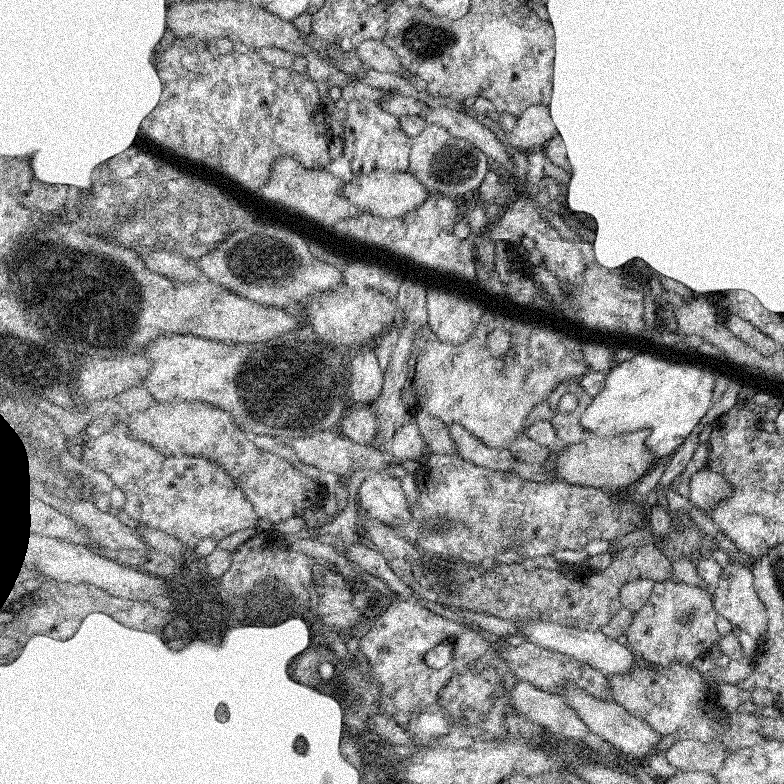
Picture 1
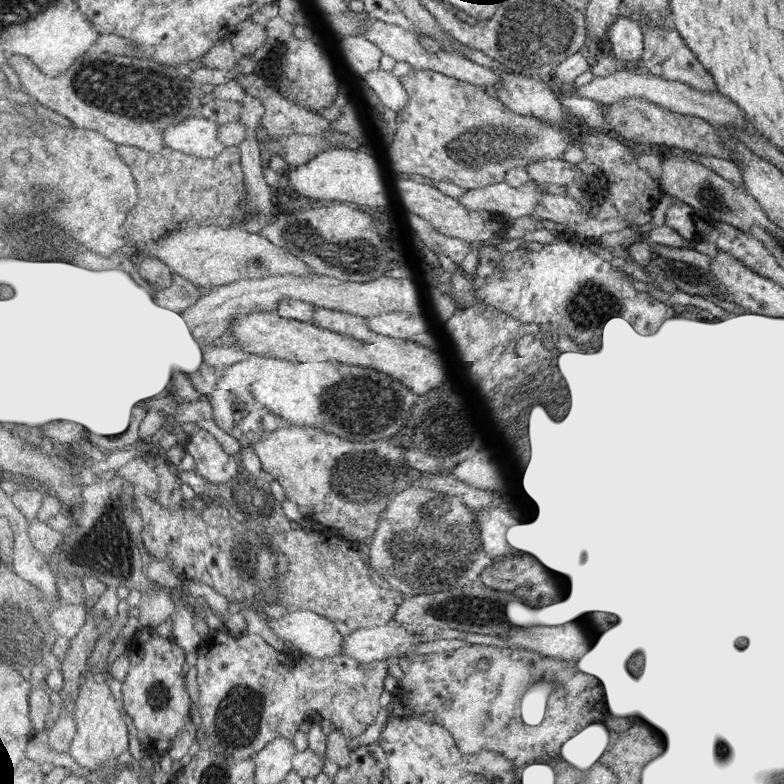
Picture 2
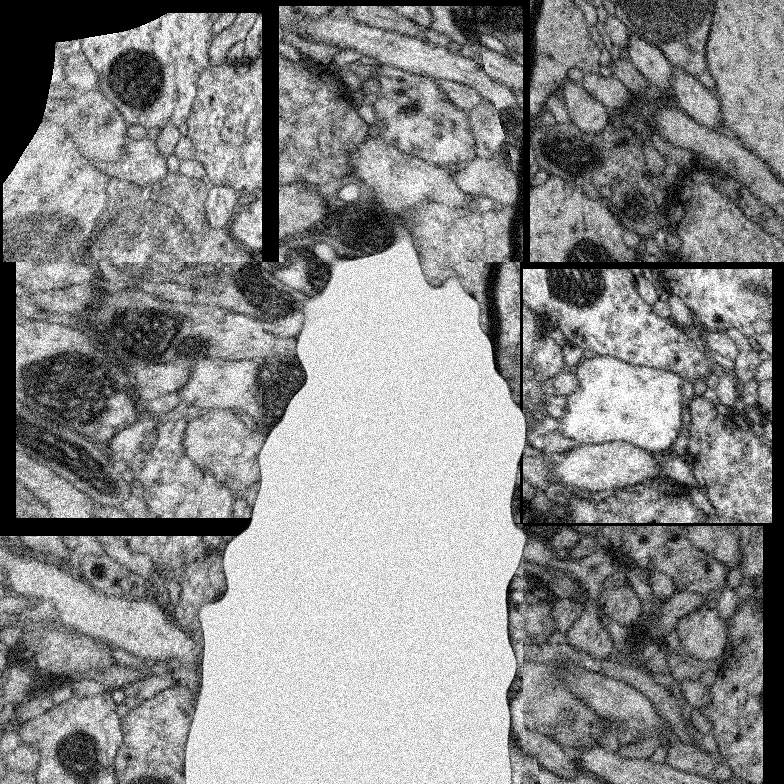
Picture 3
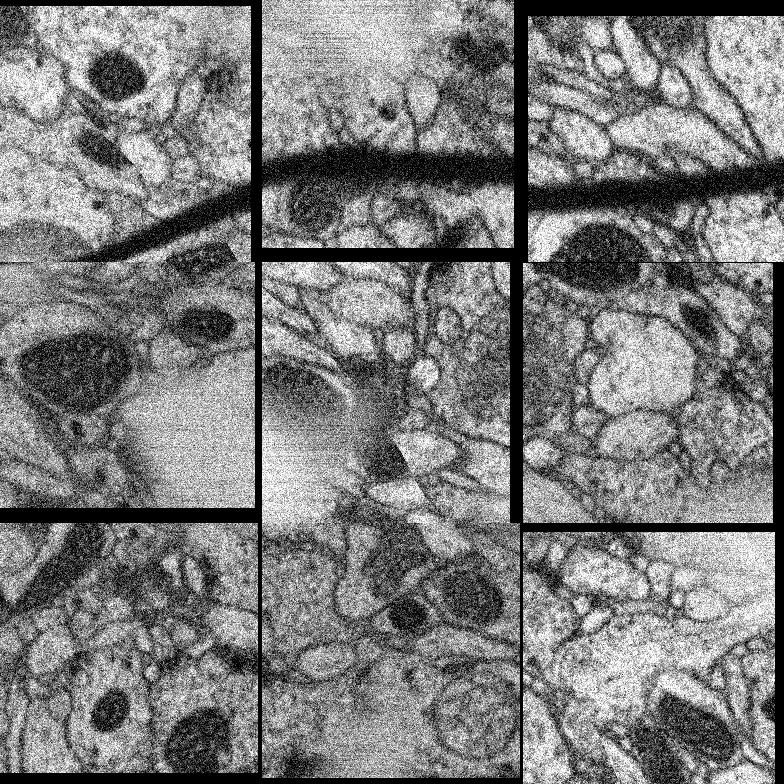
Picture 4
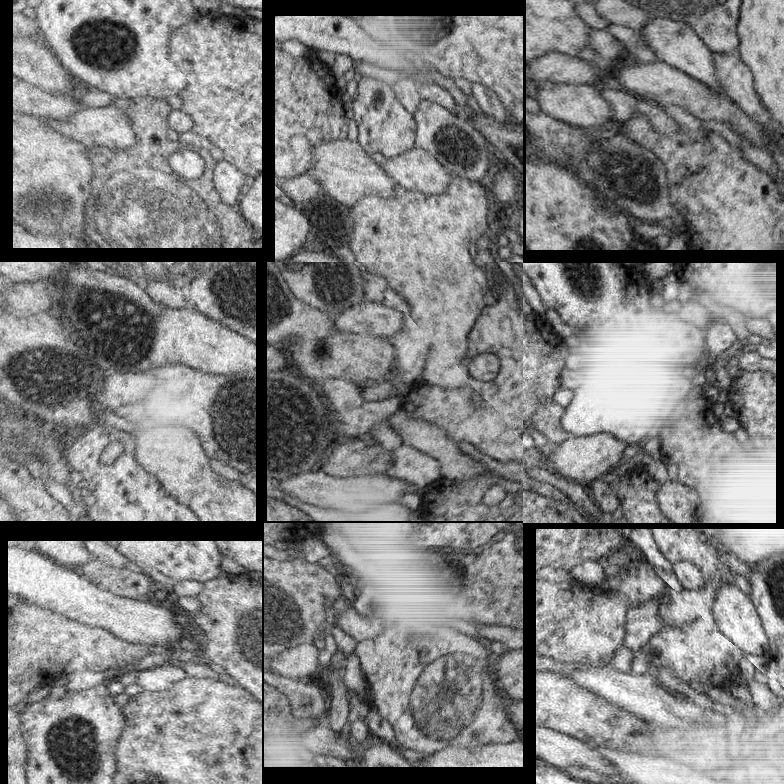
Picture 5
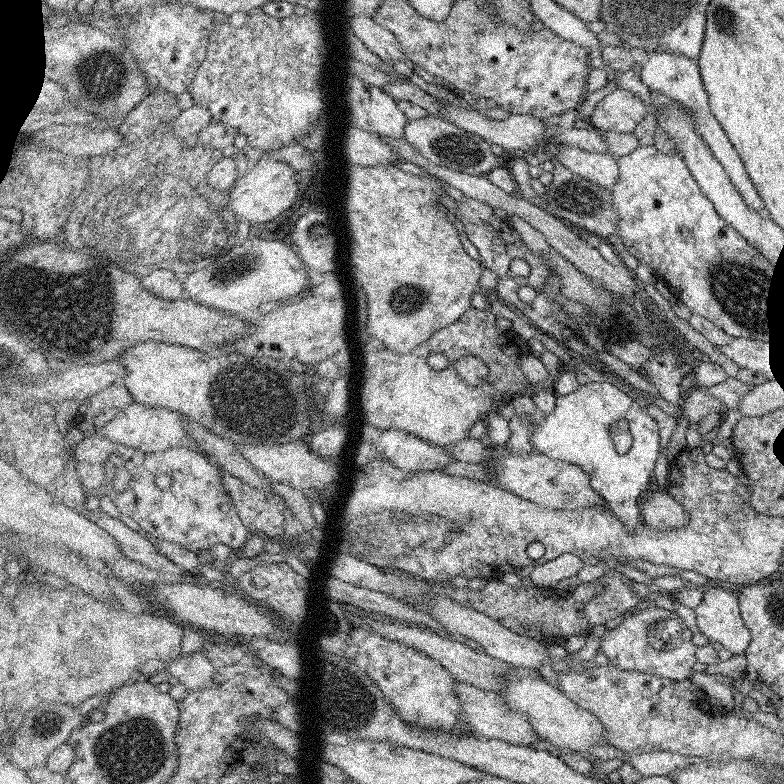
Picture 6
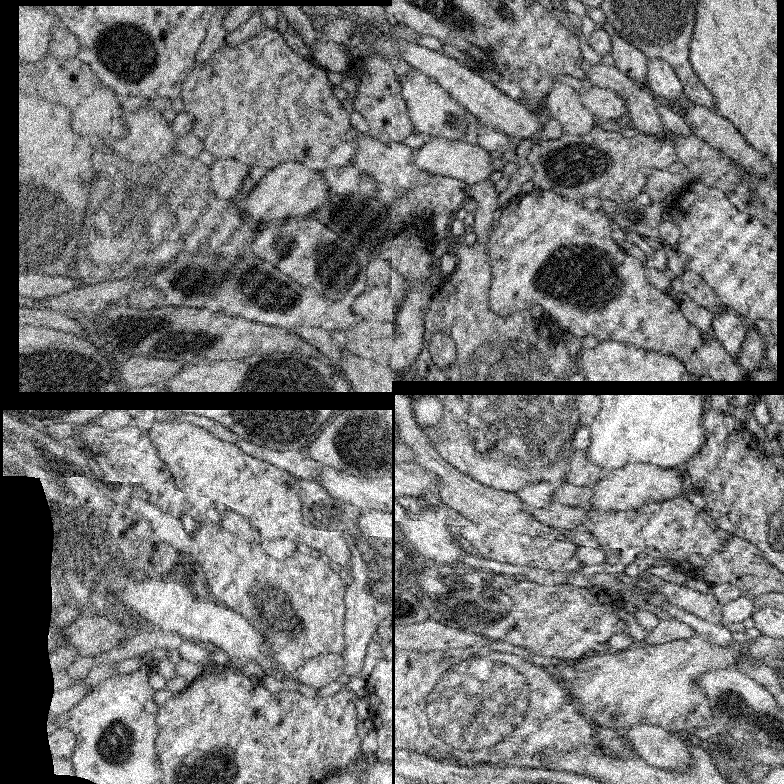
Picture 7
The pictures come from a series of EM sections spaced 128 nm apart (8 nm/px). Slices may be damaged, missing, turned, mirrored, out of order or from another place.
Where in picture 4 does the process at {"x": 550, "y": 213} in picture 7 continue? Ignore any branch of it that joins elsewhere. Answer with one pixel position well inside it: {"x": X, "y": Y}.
{"x": 558, "y": 235}

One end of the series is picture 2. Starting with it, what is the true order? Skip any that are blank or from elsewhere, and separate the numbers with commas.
2, 4, 7, 3, 5, 1, 6

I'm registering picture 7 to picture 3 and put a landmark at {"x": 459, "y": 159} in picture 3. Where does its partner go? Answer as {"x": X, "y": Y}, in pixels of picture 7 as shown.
{"x": 395, "y": 133}

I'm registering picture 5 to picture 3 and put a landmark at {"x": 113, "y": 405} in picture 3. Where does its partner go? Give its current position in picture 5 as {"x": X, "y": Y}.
{"x": 96, "y": 407}

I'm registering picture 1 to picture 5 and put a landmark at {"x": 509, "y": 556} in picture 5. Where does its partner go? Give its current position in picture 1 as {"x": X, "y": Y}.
{"x": 519, "y": 565}

